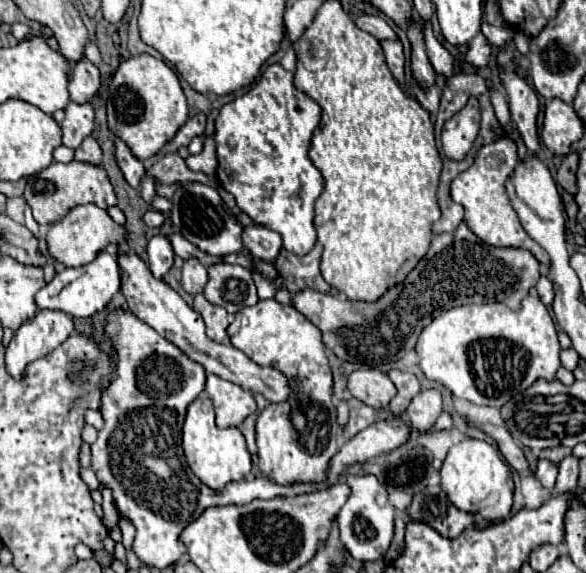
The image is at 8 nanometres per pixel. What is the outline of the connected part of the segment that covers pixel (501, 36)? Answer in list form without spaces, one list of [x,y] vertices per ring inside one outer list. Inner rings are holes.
[[[483,21],[481,31],[483,31],[483,35],[489,39],[491,45],[501,45],[501,43],[513,39],[513,31],[511,31],[509,27],[493,27],[493,25],[485,23],[485,21]]]

